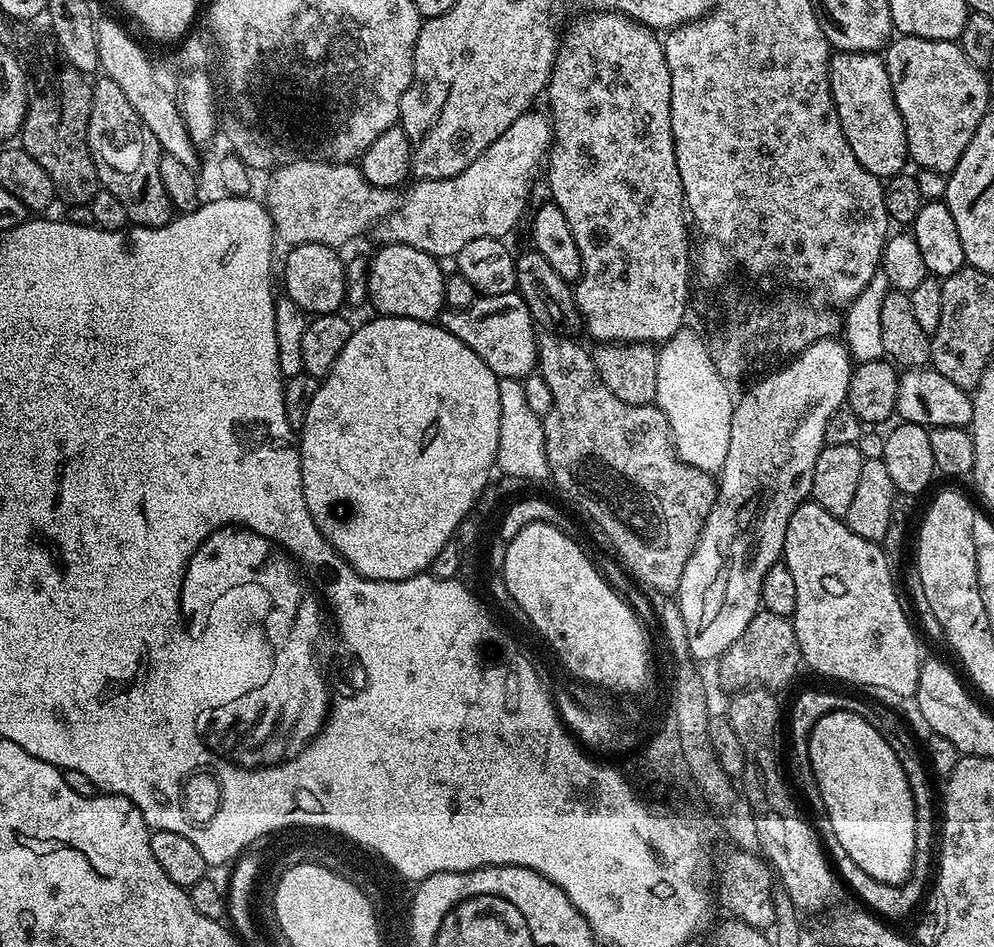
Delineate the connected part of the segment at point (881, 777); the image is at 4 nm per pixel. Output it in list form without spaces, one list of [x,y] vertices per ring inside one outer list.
[[[859,711],[831,712],[818,720],[810,734],[808,764],[812,768],[812,777],[816,780],[816,791],[820,793],[820,804],[828,811],[827,827],[834,830],[838,842],[842,842],[842,847],[846,849],[846,854],[850,854],[850,858],[854,858],[854,862],[858,862],[858,866],[862,870],[866,870],[866,874],[870,874],[870,878],[887,884],[903,884],[912,875],[912,866],[916,863],[916,803],[912,797],[910,782],[902,770],[902,762],[898,762],[898,754],[894,754],[894,750],[890,750],[890,742],[886,742],[886,738],[882,738],[879,730],[866,722]]]

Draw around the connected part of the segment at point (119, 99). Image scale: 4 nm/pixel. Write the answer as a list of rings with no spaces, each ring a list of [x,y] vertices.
[[[100,74],[91,81],[92,101],[90,102],[90,118],[88,119],[88,149],[94,162],[94,170],[100,179],[103,191],[114,194],[122,206],[126,206],[126,214],[133,225],[141,228],[161,228],[174,218],[174,209],[166,194],[166,186],[162,186],[162,174],[158,174],[158,162],[162,149],[158,138],[154,138],[154,130],[146,126],[142,118],[138,118],[138,110],[130,106],[126,94],[122,94],[122,86],[109,76]]]

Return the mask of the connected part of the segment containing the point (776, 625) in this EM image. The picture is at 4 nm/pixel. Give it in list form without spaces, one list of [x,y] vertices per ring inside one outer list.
[[[763,610],[756,613],[746,630],[722,655],[720,661],[720,680],[728,688],[748,690],[759,685],[764,690],[784,688],[796,676],[796,667],[801,667],[800,647],[791,619]]]

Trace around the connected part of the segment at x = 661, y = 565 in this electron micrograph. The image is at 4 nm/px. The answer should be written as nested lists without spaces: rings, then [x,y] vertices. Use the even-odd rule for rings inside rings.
[[[555,334],[541,335],[538,340],[538,374],[550,386],[552,395],[552,408],[542,417],[544,421],[544,457],[548,463],[548,476],[556,483],[556,488],[608,539],[608,544],[613,548],[615,559],[619,561],[625,572],[632,578],[637,585],[643,586],[649,593],[672,594],[680,587],[680,579],[684,573],[684,567],[691,554],[697,548],[700,535],[703,531],[708,518],[708,512],[716,502],[718,491],[717,481],[713,473],[705,472],[701,468],[696,468],[693,464],[680,458],[673,443],[672,427],[668,424],[668,414],[663,412],[655,403],[650,404],[627,404],[622,402],[622,398],[614,398],[610,390],[598,378],[596,363],[592,360],[592,352],[584,349],[582,345],[576,344],[575,339],[561,338]]]

